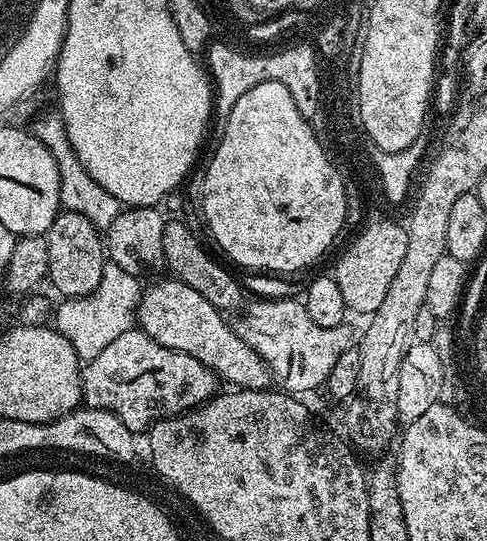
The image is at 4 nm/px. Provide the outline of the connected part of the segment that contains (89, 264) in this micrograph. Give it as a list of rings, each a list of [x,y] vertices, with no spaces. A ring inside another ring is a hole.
[[[62,210],[54,218],[45,235],[48,244],[48,282],[62,293],[63,299],[88,296],[100,284],[100,276],[104,272],[107,255],[104,253],[104,238],[94,227],[88,216],[80,216],[80,212]]]

